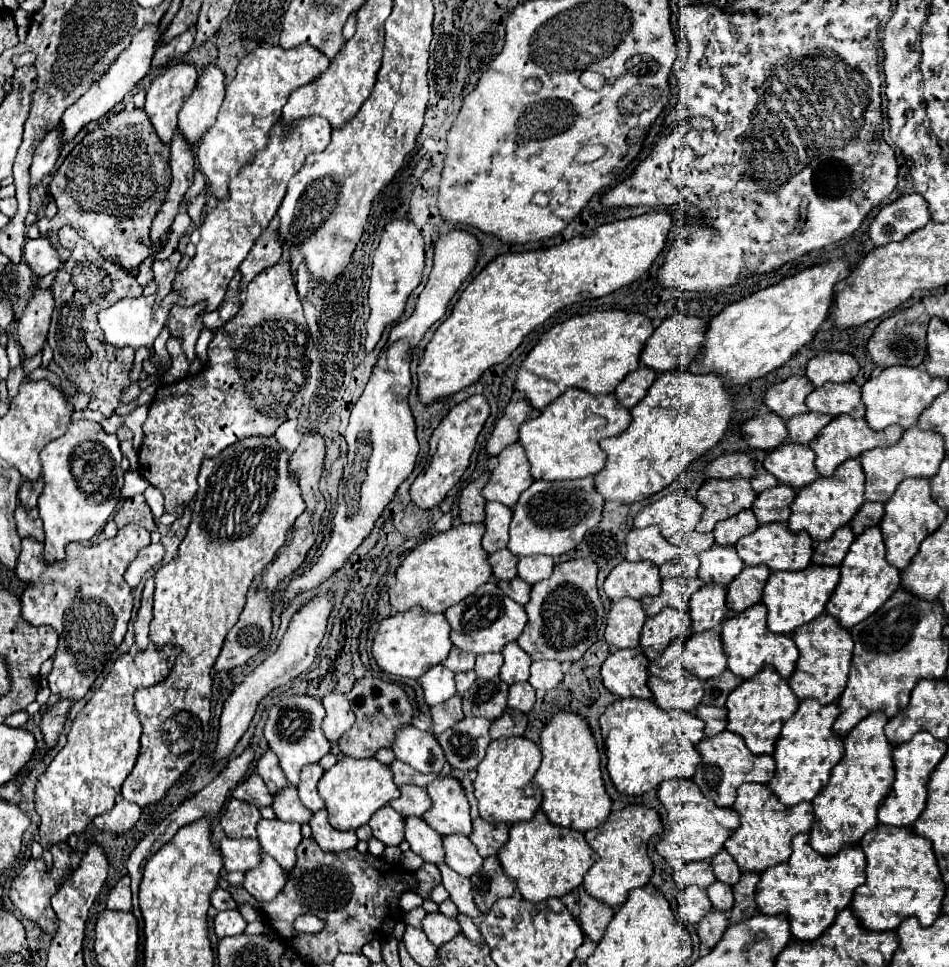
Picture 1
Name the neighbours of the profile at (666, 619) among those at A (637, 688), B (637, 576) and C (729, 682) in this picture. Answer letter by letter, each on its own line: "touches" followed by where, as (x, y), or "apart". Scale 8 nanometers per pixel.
A: touches (645, 654)
B: apart
C: apart

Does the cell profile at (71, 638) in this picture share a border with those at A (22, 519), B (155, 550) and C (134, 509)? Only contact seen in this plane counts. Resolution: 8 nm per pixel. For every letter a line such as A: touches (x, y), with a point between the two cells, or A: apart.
A: touches (32, 538)
B: touches (130, 563)
C: touches (136, 524)

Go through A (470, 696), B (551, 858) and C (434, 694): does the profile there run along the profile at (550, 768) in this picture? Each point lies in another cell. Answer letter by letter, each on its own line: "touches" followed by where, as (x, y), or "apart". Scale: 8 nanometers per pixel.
A: apart
B: touches (560, 825)
C: apart

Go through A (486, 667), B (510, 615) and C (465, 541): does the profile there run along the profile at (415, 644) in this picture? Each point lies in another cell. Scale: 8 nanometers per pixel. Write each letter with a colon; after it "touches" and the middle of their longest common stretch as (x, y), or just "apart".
A: apart
B: touches (450, 628)
C: touches (421, 607)

